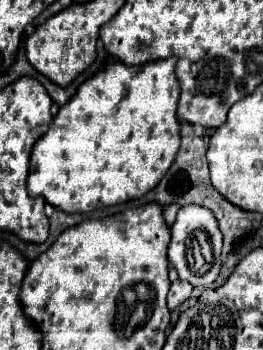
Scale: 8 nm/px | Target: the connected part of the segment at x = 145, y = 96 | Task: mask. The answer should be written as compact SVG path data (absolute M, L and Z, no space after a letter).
M176 58L146 62L144 66L124 66L122 62L112 62L88 78L58 110L52 118L52 126L44 132L44 138L40 138L40 142L32 148L28 176L30 196L40 194L52 206L76 214L134 200L152 190L170 168L180 148L180 122L176 118L180 86L174 74L174 64Z

